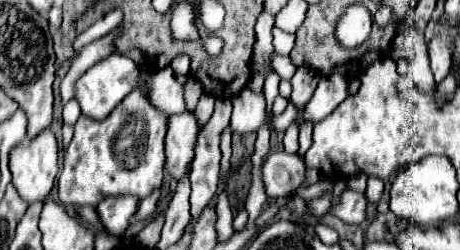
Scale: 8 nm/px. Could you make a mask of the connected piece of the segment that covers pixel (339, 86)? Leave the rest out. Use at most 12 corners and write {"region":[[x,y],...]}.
{"region":[[321,77],[309,103],[289,103],[271,129],[317,123],[349,97],[349,81]]}

